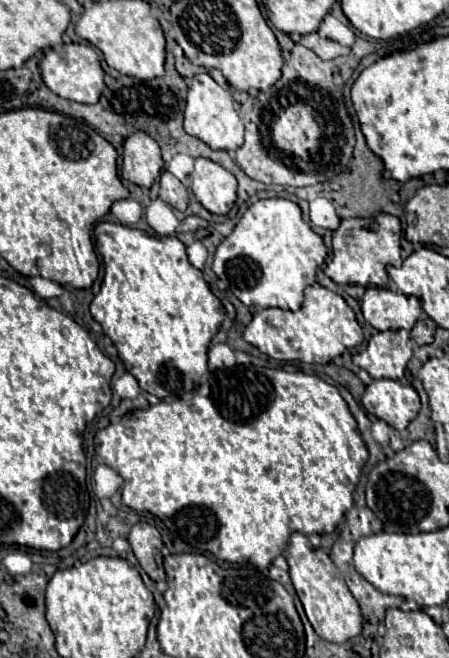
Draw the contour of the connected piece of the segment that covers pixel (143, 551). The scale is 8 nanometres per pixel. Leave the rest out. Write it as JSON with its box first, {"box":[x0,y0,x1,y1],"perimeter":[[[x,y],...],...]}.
{"box":[128,523,164,581],"perimeter":[[[136,523],[128,535],[132,551],[140,563],[140,567],[148,573],[152,581],[164,581],[164,569],[158,563],[158,553],[162,549],[162,537],[156,527],[148,523]]]}

